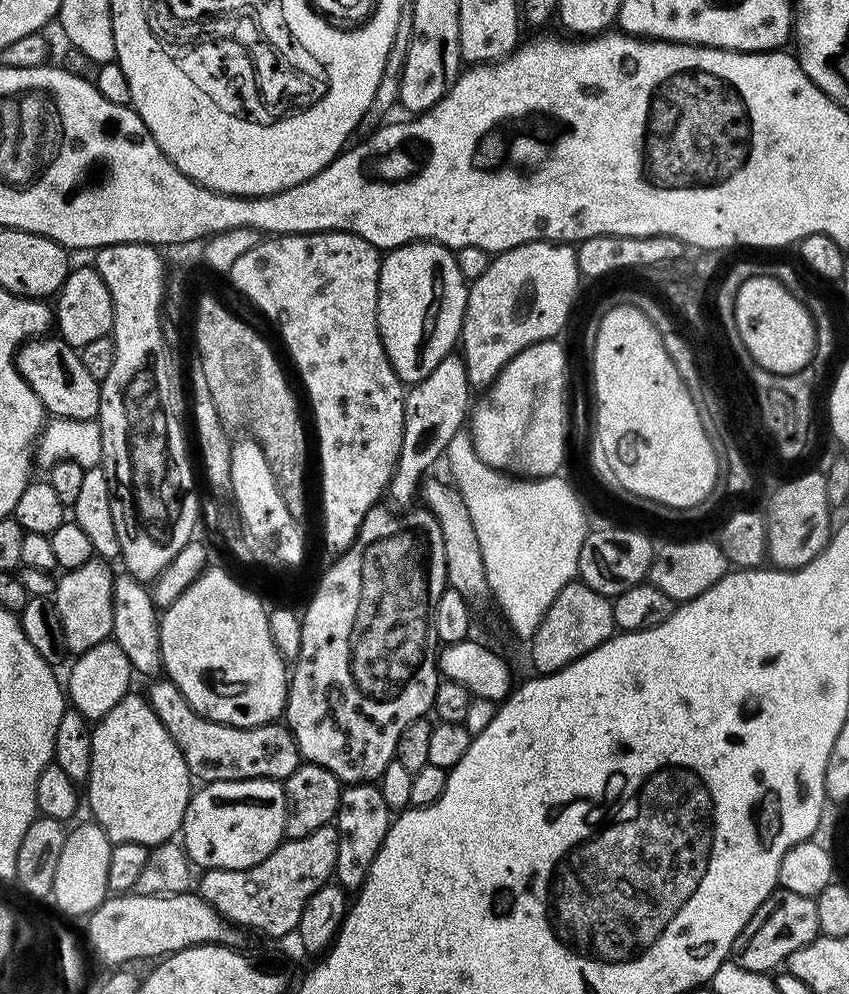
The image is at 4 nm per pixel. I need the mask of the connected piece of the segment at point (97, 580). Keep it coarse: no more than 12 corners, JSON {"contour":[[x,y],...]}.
{"contour":[[107,559],[56,581],[64,647],[79,654],[112,634]]}

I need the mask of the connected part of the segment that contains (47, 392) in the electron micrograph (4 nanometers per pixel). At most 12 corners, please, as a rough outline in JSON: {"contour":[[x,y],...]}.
{"contour":[[59,338],[25,340],[16,368],[45,413],[96,420],[101,381]]}

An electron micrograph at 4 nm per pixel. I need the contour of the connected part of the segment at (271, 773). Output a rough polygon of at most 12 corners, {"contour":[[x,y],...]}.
{"contour":[[173,680],[146,699],[197,781],[283,782],[300,767],[283,723],[199,716]]}

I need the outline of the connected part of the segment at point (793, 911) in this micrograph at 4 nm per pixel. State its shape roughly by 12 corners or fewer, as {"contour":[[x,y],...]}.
{"contour":[[777,887],[731,963],[771,973],[821,935],[813,897]]}

